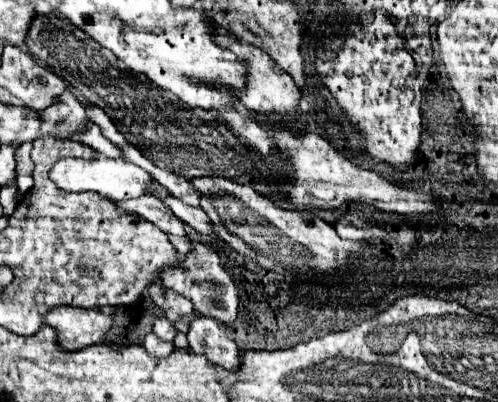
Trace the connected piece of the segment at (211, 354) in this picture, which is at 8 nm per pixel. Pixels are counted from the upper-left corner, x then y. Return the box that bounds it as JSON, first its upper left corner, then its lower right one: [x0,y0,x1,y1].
[187,318,241,370]

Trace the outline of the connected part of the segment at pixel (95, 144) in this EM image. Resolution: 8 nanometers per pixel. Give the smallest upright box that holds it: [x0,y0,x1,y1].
[71,124,121,158]

